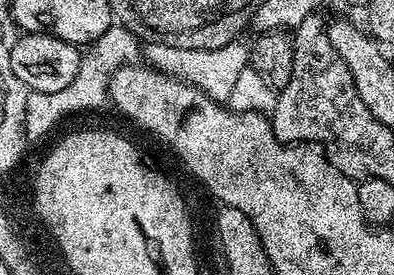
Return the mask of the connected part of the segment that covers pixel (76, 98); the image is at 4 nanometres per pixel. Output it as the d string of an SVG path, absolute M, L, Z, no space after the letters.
M116 23L109 26L107 32L99 35L99 39L84 50L79 67L79 75L63 87L63 91L54 93L35 93L27 95L27 119L25 120L25 140L41 141L53 128L57 121L69 117L72 113L85 113L88 109L101 109L110 100L109 84L116 69L125 65L134 64L142 56L143 49L139 44L139 38L131 31L127 31L122 25Z

